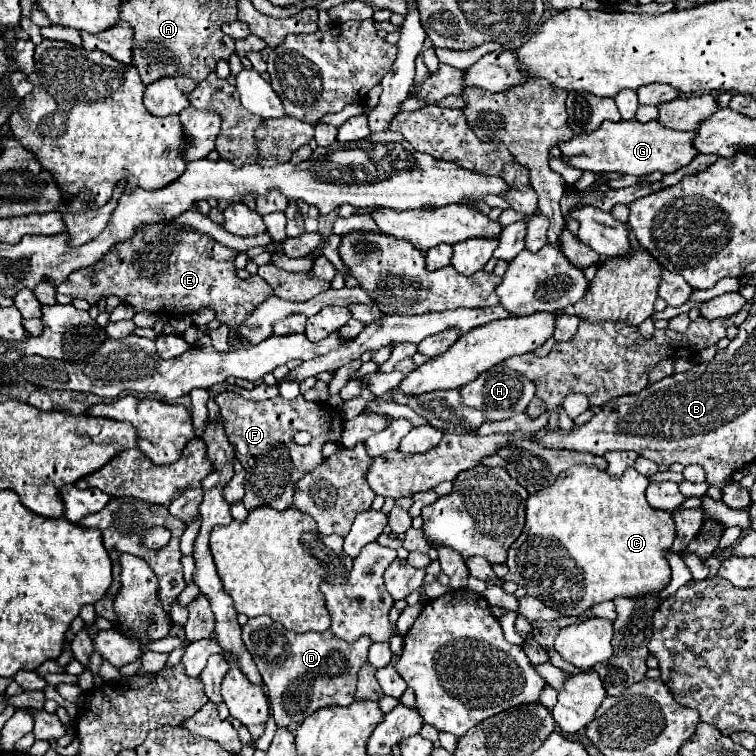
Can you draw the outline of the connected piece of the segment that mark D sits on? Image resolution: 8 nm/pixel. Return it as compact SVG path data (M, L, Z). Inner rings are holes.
M267 615L249 619L241 627L241 637L263 677L273 719L279 727L303 721L321 707L349 705L357 689L357 671L367 661L367 651L371 647L371 641L365 637L357 643L345 643L331 631L299 635L295 631L287 631ZM305 685L307 691L303 691Z

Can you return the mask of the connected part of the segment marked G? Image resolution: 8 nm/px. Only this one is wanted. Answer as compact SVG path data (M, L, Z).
M635 119L631 121L603 121L599 129L591 133L575 135L573 139L559 143L561 159L577 169L583 171L619 171L625 175L647 175L653 171L661 173L673 173L681 167L685 167L695 155L695 147L691 145L691 131L675 131L661 127L657 121L639 123Z

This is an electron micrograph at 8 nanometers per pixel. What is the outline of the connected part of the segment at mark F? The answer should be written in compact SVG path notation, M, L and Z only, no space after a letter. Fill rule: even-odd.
M219 393L215 397L219 405L219 415L223 419L225 433L229 443L235 447L235 457L247 471L245 477L245 497L243 503L247 509L269 505L273 509L287 509L293 501L293 489L301 475L309 473L317 463L321 463L321 445L327 441L337 443L341 439L343 417L338 409L328 403L307 403L303 395L295 399L269 399L252 401L239 393ZM299 431L311 433L309 445L297 445L293 435Z

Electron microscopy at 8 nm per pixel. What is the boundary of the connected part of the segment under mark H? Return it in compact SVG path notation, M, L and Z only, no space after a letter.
M495 365L493 369L481 373L475 381L463 385L459 389L459 395L461 395L461 403L465 407L487 409L487 421L501 421L501 419L509 419L509 417L525 411L525 407L529 405L529 401L535 395L535 385L529 379L525 379L523 375L517 375L515 371L511 371L509 367Z

